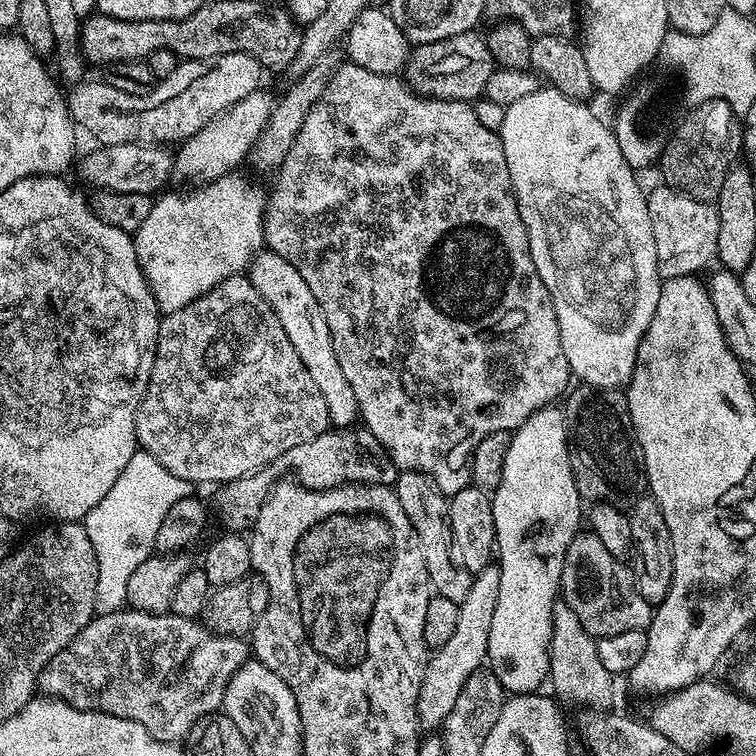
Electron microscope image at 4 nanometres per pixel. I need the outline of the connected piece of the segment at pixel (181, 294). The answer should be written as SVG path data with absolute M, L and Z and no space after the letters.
M229 174L209 180L189 187L192 188L189 192L165 191L159 197L161 200L153 203L146 222L142 222L140 229L134 233L140 269L161 313L182 310L182 306L190 306L190 302L224 280L241 275L251 265L256 253L265 247L264 212L268 209L269 193L250 177L240 175Z

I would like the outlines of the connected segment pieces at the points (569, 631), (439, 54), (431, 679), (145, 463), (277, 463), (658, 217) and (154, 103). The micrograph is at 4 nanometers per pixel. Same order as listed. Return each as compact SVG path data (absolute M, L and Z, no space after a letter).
M558 602L552 608L552 633L550 634L550 666L548 667L548 674L550 684L556 687L557 693L555 692L555 695L561 701L573 700L576 704L585 704L582 706L588 710L604 710L611 705L608 703L612 700L614 677L611 672L606 670L606 666L602 666L602 658L598 658L594 637L588 633L586 626L582 626L582 622L578 622L578 614L574 614L574 610L570 610L570 606L563 602Z
M479 31L454 34L438 42L417 44L408 53L402 69L403 79L413 92L431 96L433 100L462 100L475 102L484 96L486 82L497 71L496 60L490 54L488 41Z
M489 566L473 575L470 591L459 604L458 627L454 629L454 635L447 640L446 646L435 649L428 657L416 707L419 727L425 733L435 733L443 725L450 710L454 710L454 702L458 702L458 694L462 694L462 686L466 686L470 674L485 667L490 642L490 621L494 619L494 606L498 602L499 573L499 567Z
M137 450L130 458L130 462L126 462L126 470L118 474L118 482L110 486L106 498L102 498L102 502L98 502L98 506L94 506L94 510L90 510L90 514L84 517L82 523L90 538L90 546L94 546L94 554L98 562L97 613L118 612L128 604L130 578L133 577L134 570L138 570L138 566L142 566L142 562L146 562L146 558L153 555L158 526L162 526L162 518L166 518L166 510L170 510L174 502L189 495L189 492L189 484L178 478L178 474L170 474L170 470L166 470L166 466L162 466L162 462L154 458L154 454Z
M329 430L318 434L318 438L310 438L310 442L302 442L286 454L278 454L274 462L259 468L251 476L243 476L228 484L219 485L216 496L216 512L225 524L227 531L240 534L251 529L255 524L268 493L287 472L296 472L295 479L310 490L326 490L339 488L342 484L386 484L395 485L398 469L390 454L366 430Z
M659 186L647 193L650 226L654 226L654 250L658 253L658 274L661 281L679 276L700 274L708 263L715 261L718 250L718 214L715 203L695 200L693 196L685 196L683 192L667 186Z
M222 54L218 58L185 60L174 74L163 77L150 94L125 94L114 90L103 79L81 82L66 96L68 113L81 129L84 128L101 145L159 144L172 146L190 139L210 118L222 114L234 102L261 87L262 69L246 54Z

